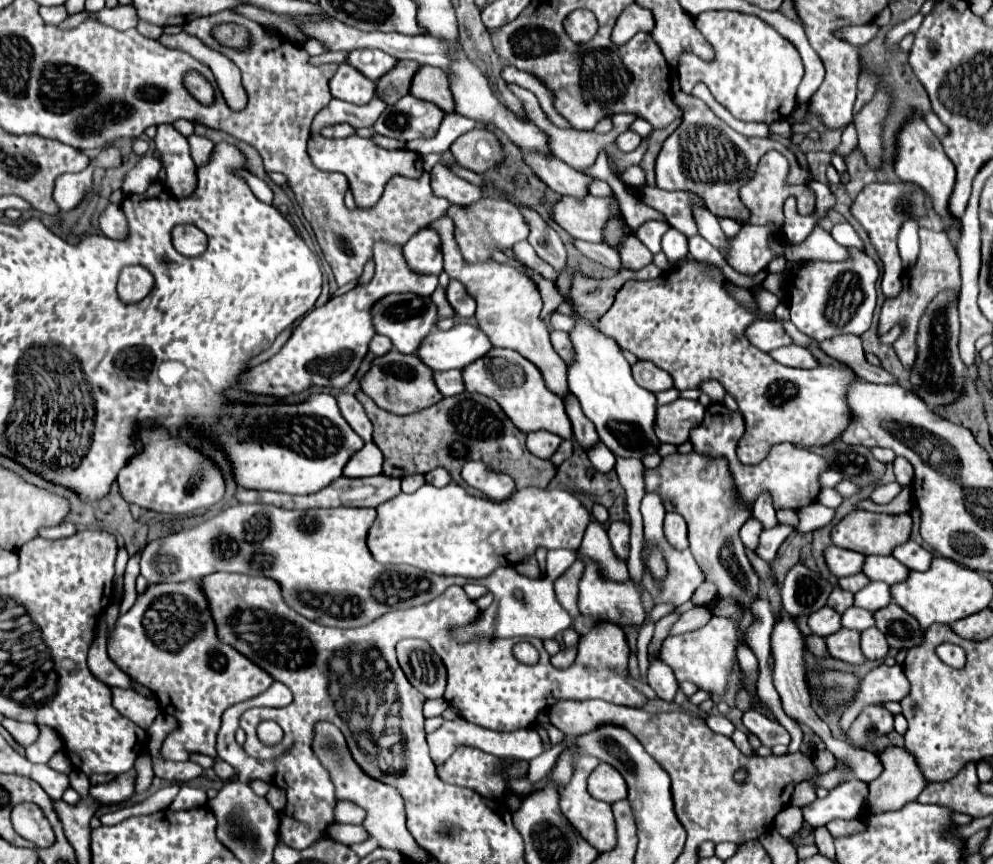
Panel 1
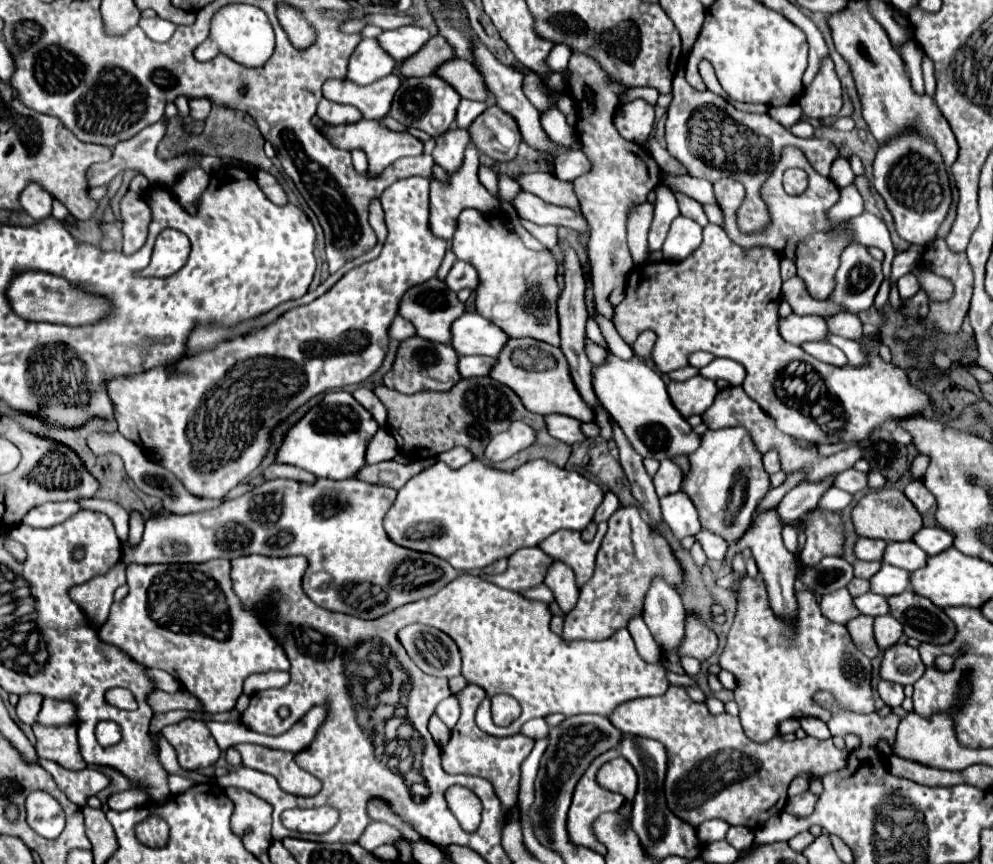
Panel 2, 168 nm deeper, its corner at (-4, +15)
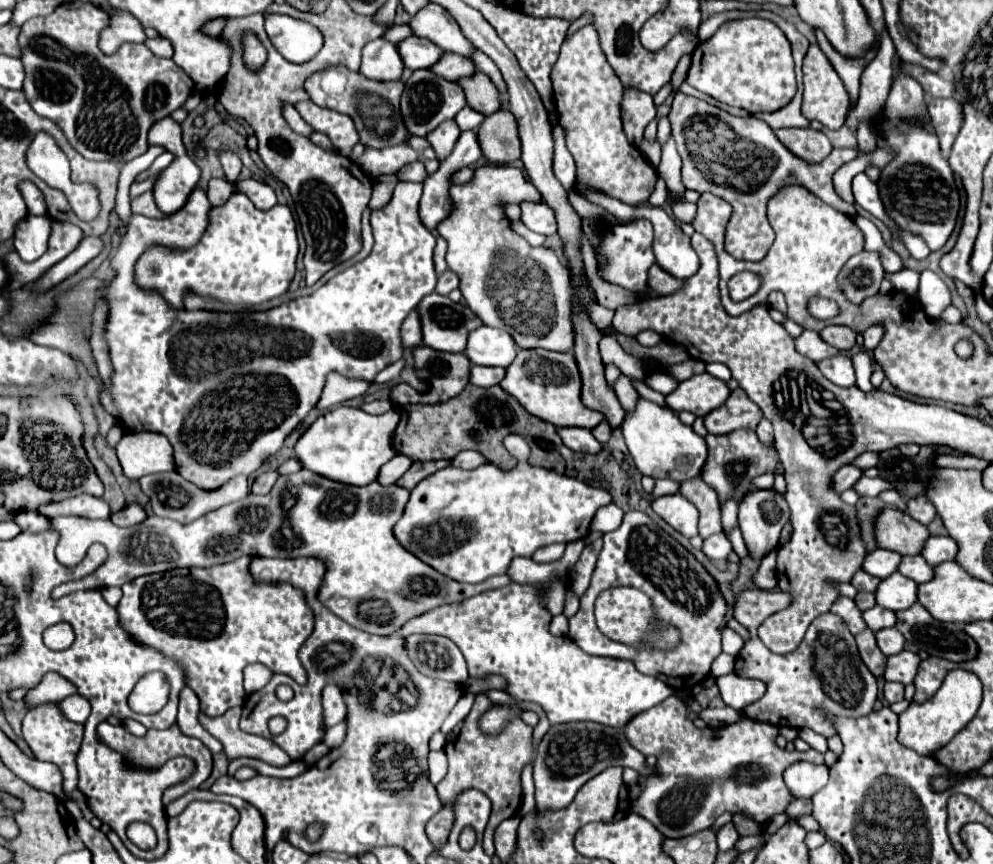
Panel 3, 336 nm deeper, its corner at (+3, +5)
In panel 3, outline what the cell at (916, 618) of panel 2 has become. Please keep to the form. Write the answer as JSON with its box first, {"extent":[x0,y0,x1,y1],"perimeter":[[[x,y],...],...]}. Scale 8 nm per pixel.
{"extent":[896,604,976,662],"perimeter":[[[914,604],[908,610],[896,612],[896,630],[900,630],[906,638],[906,642],[922,648],[926,654],[930,656],[938,656],[938,658],[946,658],[952,662],[964,662],[964,660],[972,660],[976,656],[976,644],[974,640],[962,630],[960,624],[950,624],[950,622],[940,622],[934,620],[930,616],[930,612],[922,606],[922,604]]]}

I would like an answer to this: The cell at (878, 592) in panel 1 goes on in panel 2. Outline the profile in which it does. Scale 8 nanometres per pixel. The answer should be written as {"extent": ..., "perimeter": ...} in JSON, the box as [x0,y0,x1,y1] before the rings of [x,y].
{"extent":[871,562,911,596],"perimeter":[[[883,562],[881,570],[877,572],[877,576],[873,576],[871,582],[871,592],[881,594],[881,596],[895,596],[905,592],[911,586],[911,574],[903,568],[897,568],[893,564]]]}

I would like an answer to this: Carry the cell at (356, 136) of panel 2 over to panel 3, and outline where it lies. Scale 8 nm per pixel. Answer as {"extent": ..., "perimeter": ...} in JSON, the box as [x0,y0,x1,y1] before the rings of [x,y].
{"extent":[360,146,418,178],"perimeter":[[[366,146],[366,152],[360,158],[360,168],[370,178],[378,178],[384,174],[398,174],[402,166],[414,162],[416,158],[418,152],[410,146],[388,146],[380,150]]]}

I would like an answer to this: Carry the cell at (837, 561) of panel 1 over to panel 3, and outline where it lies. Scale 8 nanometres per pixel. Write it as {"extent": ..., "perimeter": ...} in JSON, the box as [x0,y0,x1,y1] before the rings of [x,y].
{"extent":[862,548,900,578],"perimeter":[[[876,548],[872,550],[866,558],[864,558],[864,564],[862,568],[872,574],[872,576],[878,576],[878,578],[886,578],[890,576],[892,572],[896,572],[898,564],[900,564],[900,554],[892,552],[892,550],[882,550],[882,548]]]}

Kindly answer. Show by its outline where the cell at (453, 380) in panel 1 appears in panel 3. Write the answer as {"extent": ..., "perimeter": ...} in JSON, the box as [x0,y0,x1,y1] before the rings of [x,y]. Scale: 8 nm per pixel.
{"extent":[470,366,504,388],"perimeter":[[[472,366],[470,368],[470,384],[480,388],[496,386],[504,378],[504,368],[488,368],[488,366]]]}

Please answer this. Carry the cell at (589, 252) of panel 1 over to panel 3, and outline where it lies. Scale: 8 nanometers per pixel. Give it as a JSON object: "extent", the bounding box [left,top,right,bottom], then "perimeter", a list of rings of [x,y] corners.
{"extent":[522,202,556,236],"perimeter":[[[522,202],[522,222],[526,224],[526,228],[530,228],[532,232],[544,234],[544,236],[552,236],[556,234],[556,220],[554,220],[554,212],[550,206],[544,206],[544,202]]]}

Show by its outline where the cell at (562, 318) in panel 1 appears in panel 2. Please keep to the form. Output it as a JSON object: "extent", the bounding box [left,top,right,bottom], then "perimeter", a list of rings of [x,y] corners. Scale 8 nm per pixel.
{"extent":[587,318,607,348],"perimeter":[[[589,318],[589,322],[587,322],[587,336],[589,336],[589,340],[593,340],[595,344],[607,348],[607,342],[605,342],[605,338],[603,338],[603,334],[601,334],[601,330],[599,330],[599,326],[597,326],[597,322],[595,322],[593,318]]]}

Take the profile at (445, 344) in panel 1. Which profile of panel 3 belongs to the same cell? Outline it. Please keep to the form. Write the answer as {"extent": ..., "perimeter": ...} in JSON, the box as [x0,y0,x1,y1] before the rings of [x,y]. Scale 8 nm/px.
{"extent":[464,326,516,368],"perimeter":[[[480,326],[468,334],[464,354],[472,364],[506,368],[516,356],[516,344],[506,330]]]}

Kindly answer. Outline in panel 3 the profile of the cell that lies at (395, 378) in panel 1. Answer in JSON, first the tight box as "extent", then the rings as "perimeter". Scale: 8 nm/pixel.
{"extent":[390,346,470,406],"perimeter":[[[418,346],[418,348],[414,348],[412,356],[414,356],[416,374],[418,374],[420,380],[426,382],[426,388],[424,390],[414,390],[410,384],[400,382],[390,392],[390,400],[394,404],[398,404],[398,406],[404,406],[404,404],[432,404],[434,406],[434,404],[440,404],[440,402],[446,402],[446,400],[458,396],[464,390],[464,386],[468,384],[470,360],[462,352],[460,354],[448,354],[448,352],[432,350],[428,346]]]}

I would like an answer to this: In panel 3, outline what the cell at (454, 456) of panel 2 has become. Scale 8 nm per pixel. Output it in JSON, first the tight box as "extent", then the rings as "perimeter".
{"extent":[452,450,486,470],"perimeter":[[[466,450],[466,452],[460,452],[454,460],[452,460],[452,466],[456,468],[464,468],[464,470],[472,470],[472,468],[478,468],[486,464],[486,458],[474,450]]]}

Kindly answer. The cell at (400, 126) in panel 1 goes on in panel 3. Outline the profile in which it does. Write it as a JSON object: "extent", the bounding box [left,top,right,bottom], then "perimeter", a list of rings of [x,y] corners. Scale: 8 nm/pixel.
{"extent":[400,70,466,138],"perimeter":[[[430,70],[412,72],[412,76],[406,82],[402,100],[400,100],[400,112],[404,118],[406,130],[410,134],[422,136],[422,138],[426,134],[430,134],[436,126],[440,126],[440,122],[452,120],[458,114],[458,110],[462,110],[464,106],[466,106],[466,98],[464,98],[464,92],[460,90],[460,86],[456,82],[448,82],[444,78],[438,78]]]}

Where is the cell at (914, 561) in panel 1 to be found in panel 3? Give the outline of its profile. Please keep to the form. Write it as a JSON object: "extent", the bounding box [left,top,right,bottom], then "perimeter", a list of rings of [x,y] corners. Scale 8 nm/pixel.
{"extent":[920,536,958,566],"perimeter":[[[930,536],[920,554],[924,556],[924,560],[928,564],[936,566],[940,562],[954,560],[956,552],[958,552],[958,546],[956,546],[956,542],[950,536]]]}

